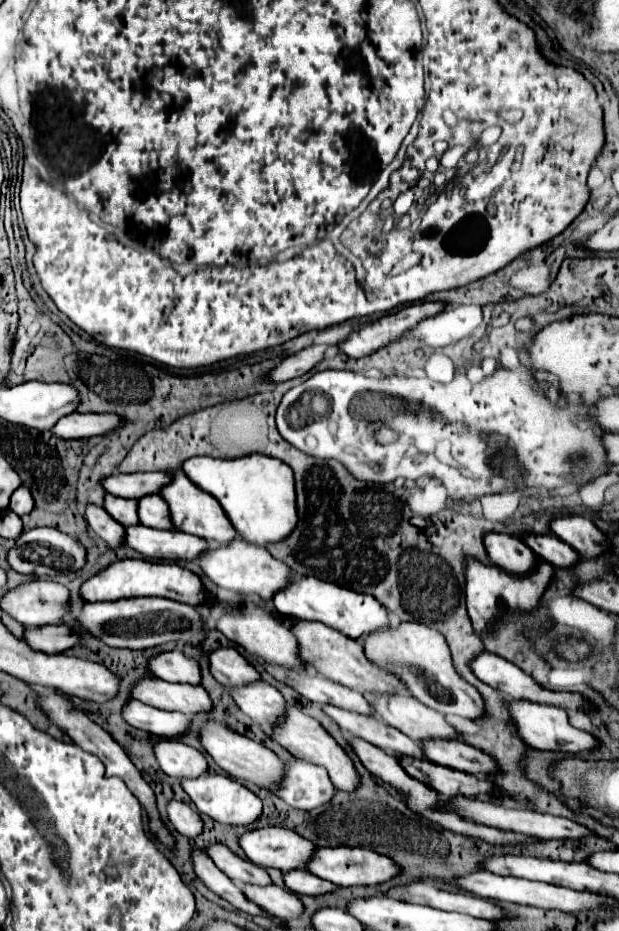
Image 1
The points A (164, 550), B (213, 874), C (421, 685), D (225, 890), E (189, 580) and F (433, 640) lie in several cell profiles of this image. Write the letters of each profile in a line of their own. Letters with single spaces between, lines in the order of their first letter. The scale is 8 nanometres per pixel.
A
B D
C F
E

